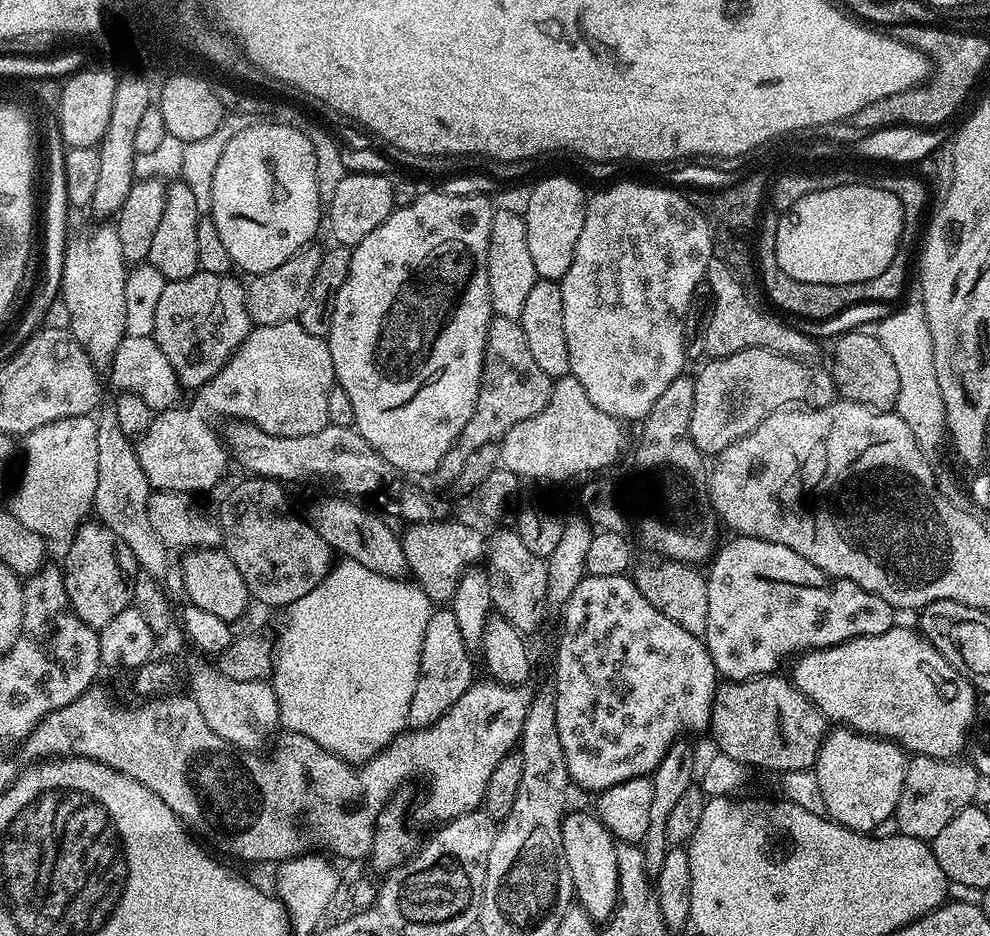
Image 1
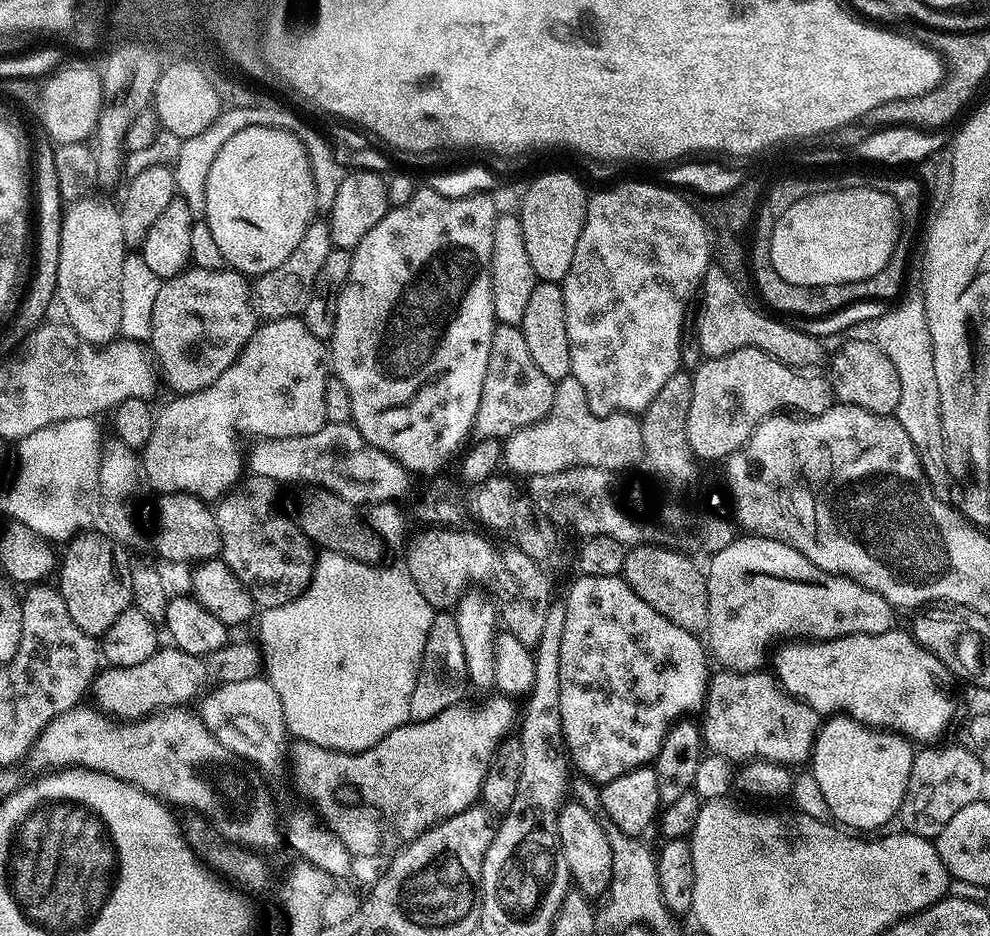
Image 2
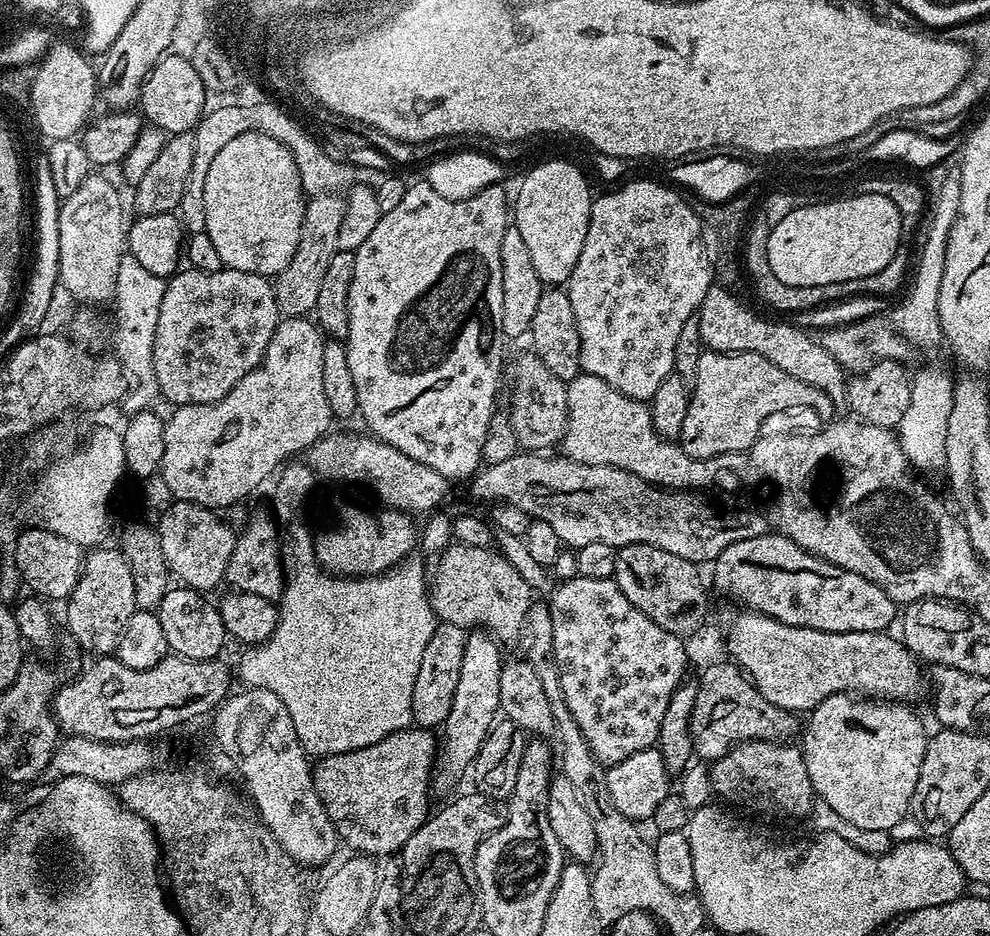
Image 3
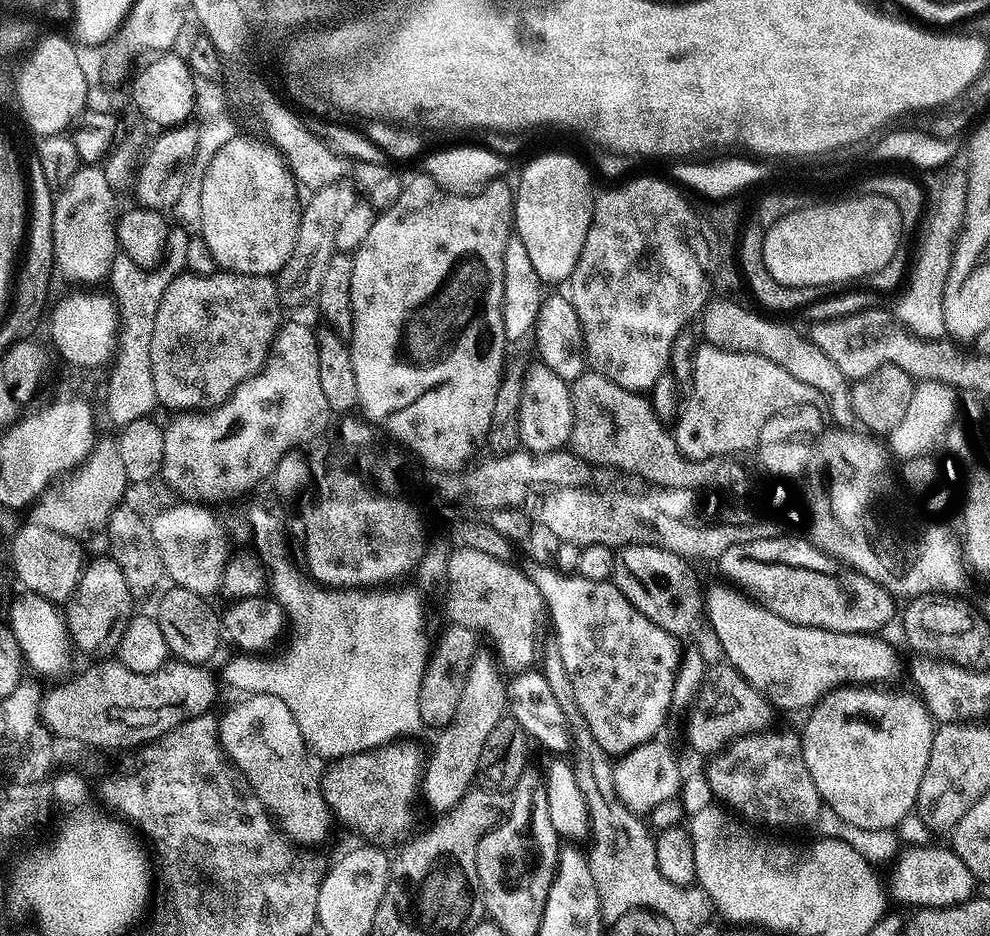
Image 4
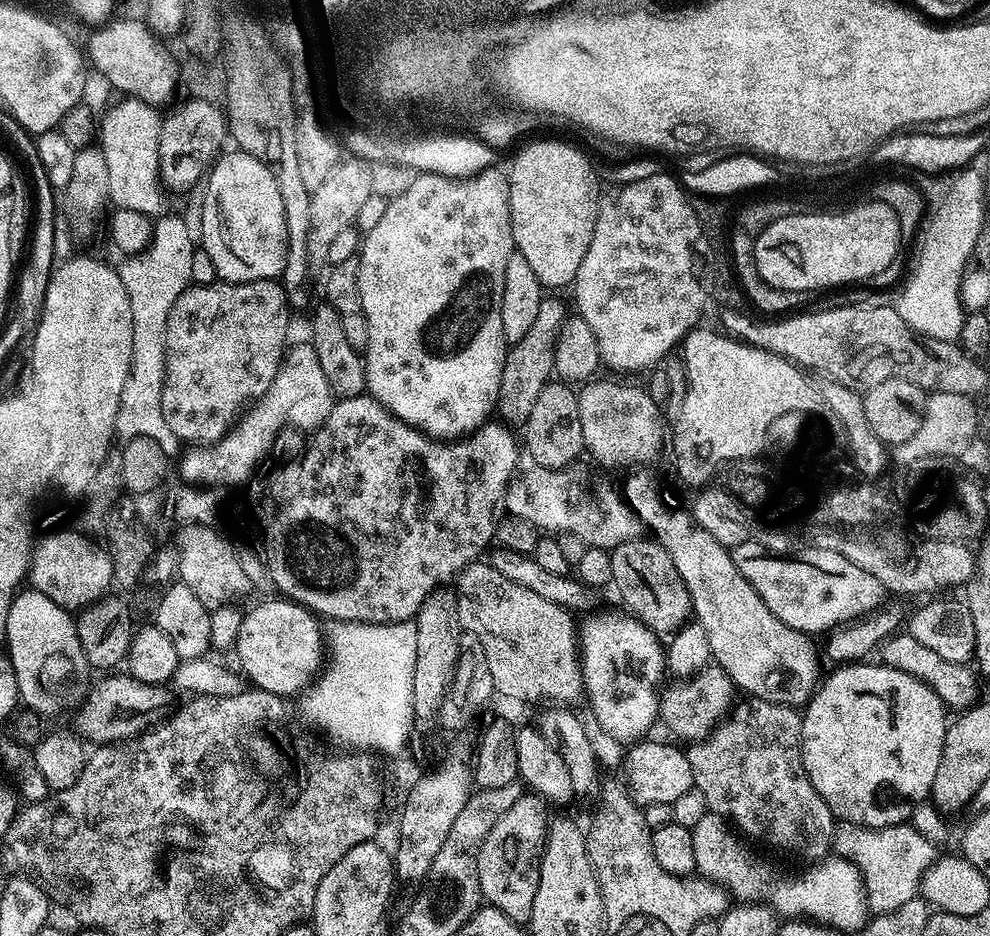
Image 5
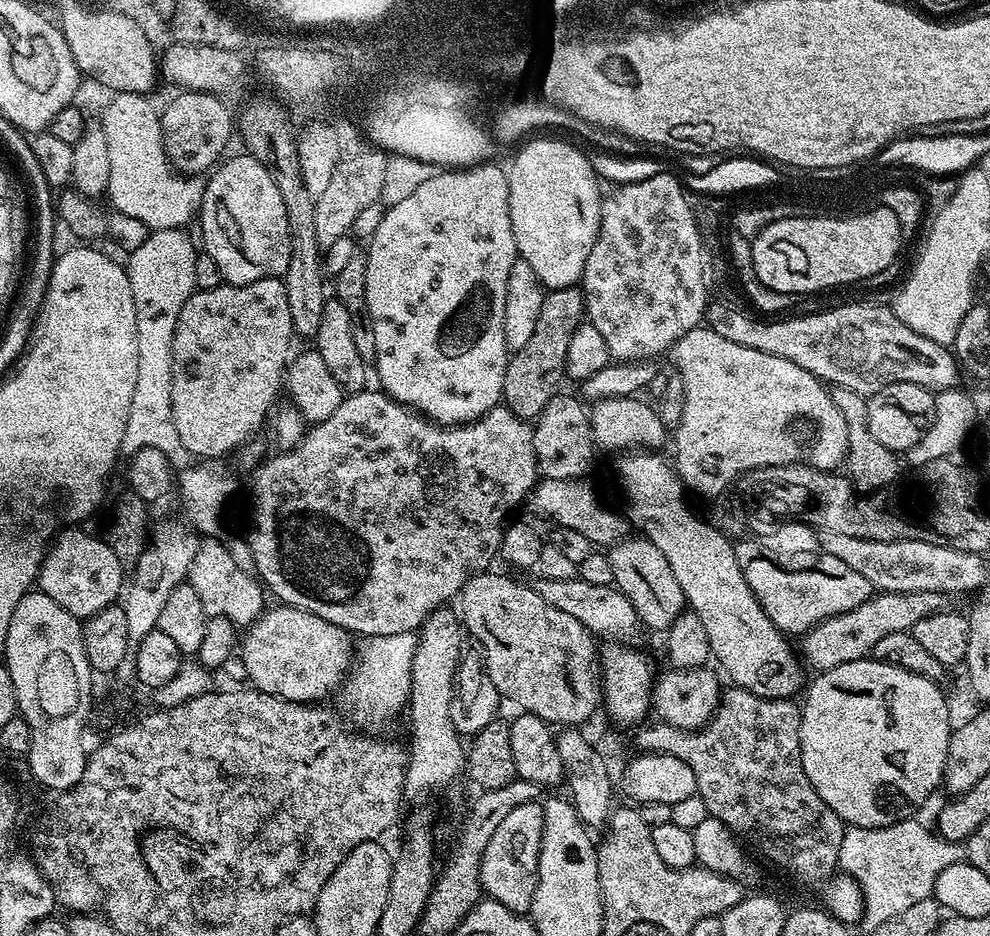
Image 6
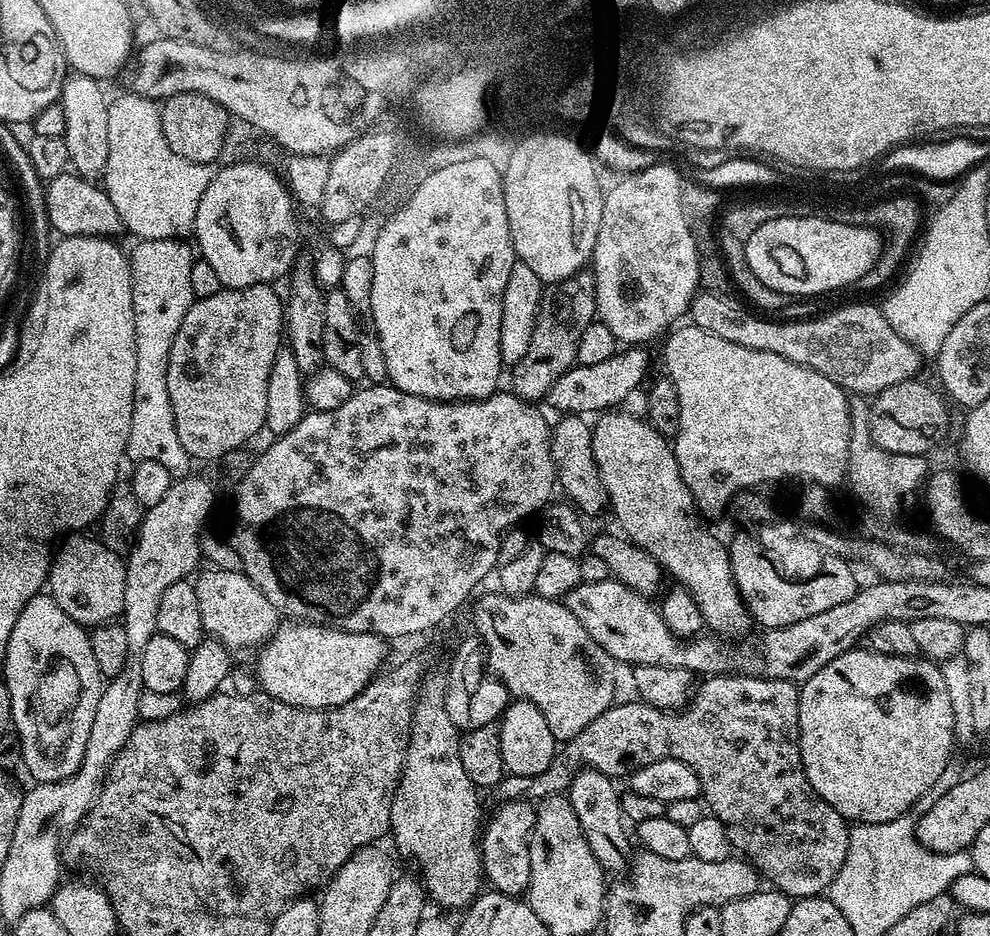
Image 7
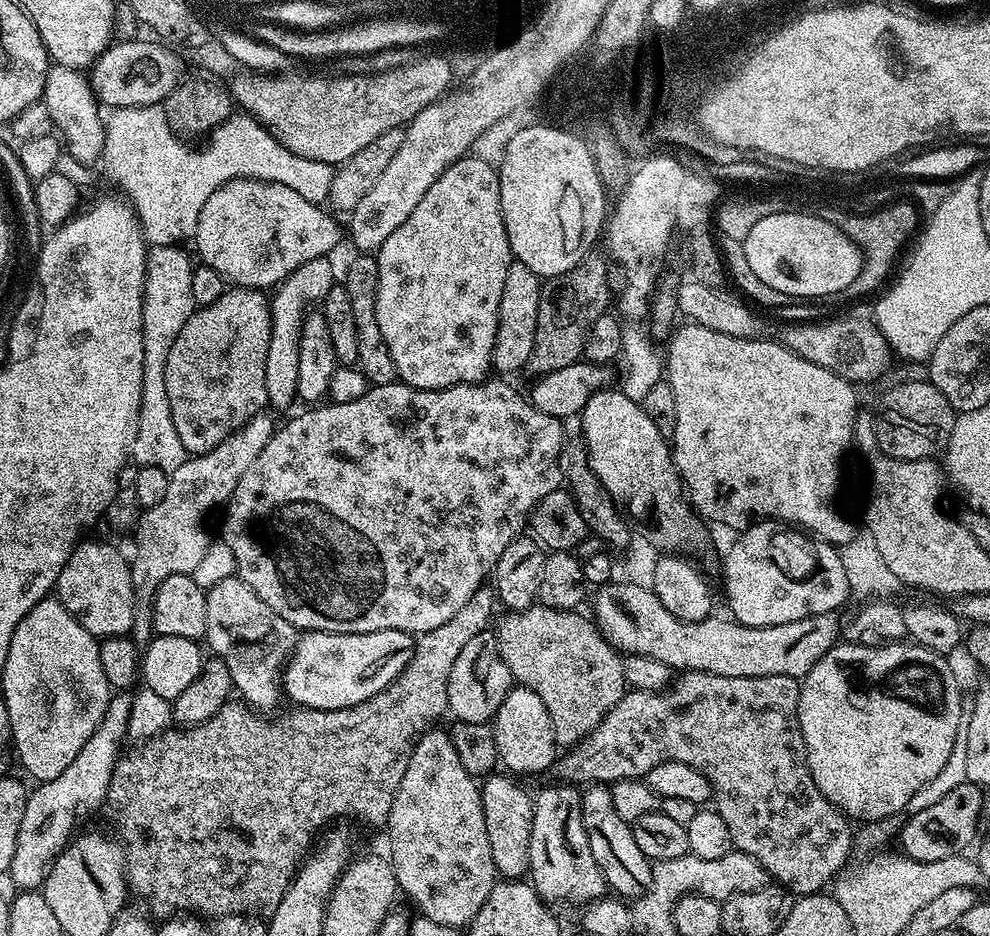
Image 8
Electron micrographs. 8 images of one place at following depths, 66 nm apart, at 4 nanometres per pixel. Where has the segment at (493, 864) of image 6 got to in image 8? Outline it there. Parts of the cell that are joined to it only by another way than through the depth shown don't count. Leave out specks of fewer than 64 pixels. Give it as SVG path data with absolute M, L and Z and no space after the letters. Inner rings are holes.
M492 774L480 788L482 810L485 811L486 832L497 873L506 880L519 880L529 875L530 830L534 822L533 797L508 774ZM512 779L512 780L511 780ZM485 783L485 784L484 784Z

